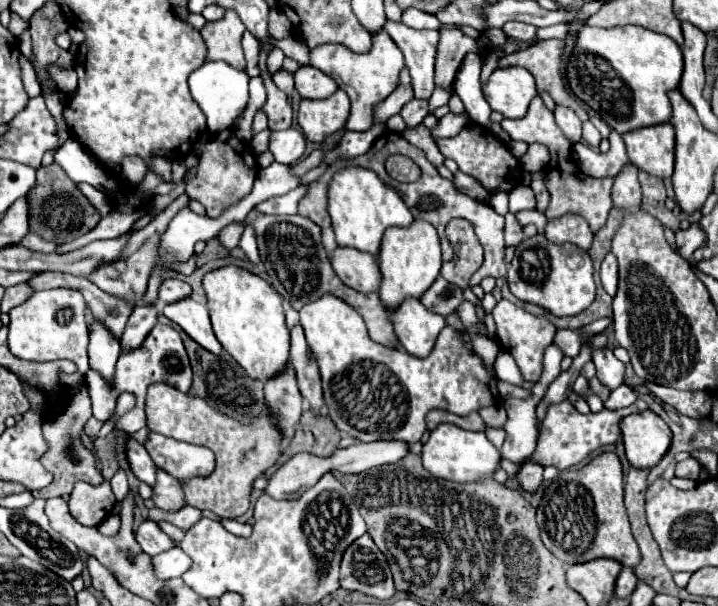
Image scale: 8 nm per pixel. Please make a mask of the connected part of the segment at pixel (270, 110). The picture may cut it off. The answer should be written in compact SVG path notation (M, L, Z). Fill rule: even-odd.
M260 61L260 69L262 69L262 79L268 91L268 101L262 107L264 113L268 115L268 127L270 129L288 129L292 123L292 107L286 101L286 95L274 85L272 77L268 77L264 61Z

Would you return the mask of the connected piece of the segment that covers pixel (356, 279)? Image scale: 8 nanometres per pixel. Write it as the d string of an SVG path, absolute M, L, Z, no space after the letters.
M336 247L332 253L332 269L354 291L372 293L380 287L380 267L374 255L354 251L352 247Z

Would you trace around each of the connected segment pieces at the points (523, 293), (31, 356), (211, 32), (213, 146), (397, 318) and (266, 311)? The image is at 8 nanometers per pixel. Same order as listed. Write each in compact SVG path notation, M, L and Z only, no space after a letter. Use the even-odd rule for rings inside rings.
M538 233L530 239L524 239L516 247L516 255L508 269L508 285L520 301L536 303L556 317L566 317L578 315L594 301L596 285L592 271L592 259L588 251L572 243L548 243L546 235Z
M52 289L52 291L36 291L26 303L12 309L8 323L8 349L18 359L26 361L56 361L70 359L78 365L80 375L84 375L88 365L88 325L84 317L84 297L78 291L70 289Z
M226 11L224 19L216 23L206 23L200 31L206 43L206 61L226 61L236 69L244 69L244 53L240 45L244 31L246 27L236 11Z
M222 131L208 139L202 155L200 165L196 171L196 177L186 185L186 193L190 199L196 199L204 205L208 217L220 215L226 207L238 203L242 197L246 197L252 191L252 183L256 179L256 163L250 159L250 153L246 151L246 143L242 143L234 131Z
M406 299L400 307L388 311L400 345L416 357L428 357L444 329L444 317L428 311L418 299Z
M234 265L210 271L204 277L212 329L224 351L244 367L252 379L272 379L286 371L290 361L290 331L286 327L282 297L258 275Z

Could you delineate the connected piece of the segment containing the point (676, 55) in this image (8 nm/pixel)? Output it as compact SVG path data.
M580 25L572 57L566 63L566 79L570 91L622 135L670 119L668 91L678 87L682 67L682 51L666 35L636 25L612 29Z

